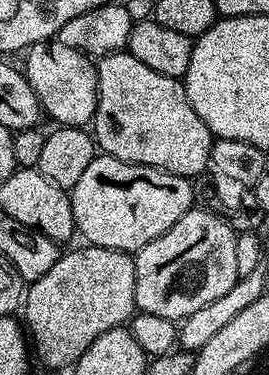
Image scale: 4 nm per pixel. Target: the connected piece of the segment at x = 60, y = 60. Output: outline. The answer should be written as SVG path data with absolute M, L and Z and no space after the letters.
M53 38L33 44L27 49L24 58L24 64L22 63L24 77L30 82L34 94L38 94L38 102L47 119L49 116L50 119L56 120L52 122L66 128L84 128L95 121L98 106L98 78L96 65L89 57L82 55L78 50L70 50L70 46L62 46L62 42Z

